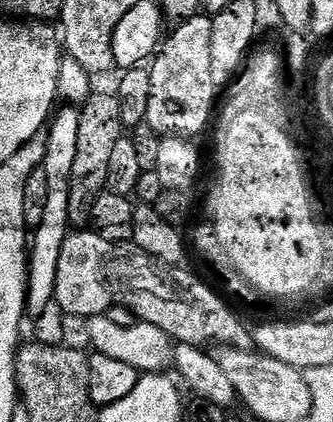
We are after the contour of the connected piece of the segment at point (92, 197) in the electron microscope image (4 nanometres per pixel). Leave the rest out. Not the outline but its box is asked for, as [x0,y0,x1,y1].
[69,91,125,230]

